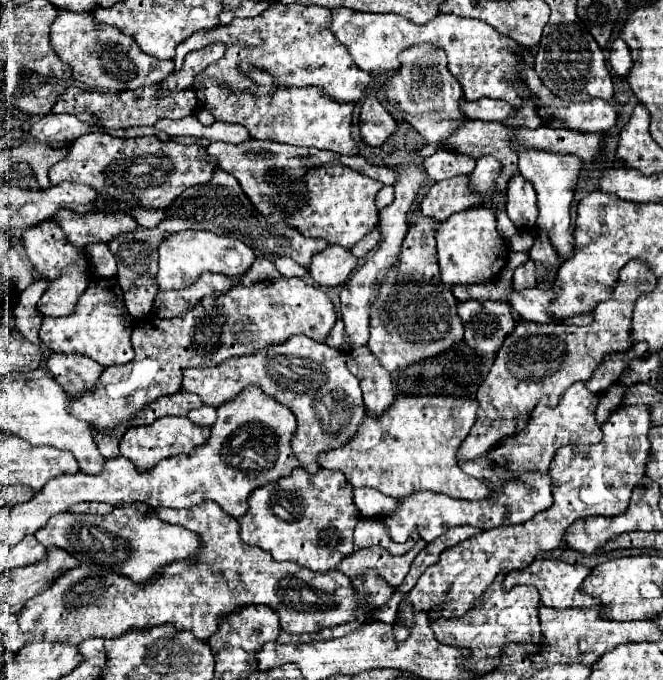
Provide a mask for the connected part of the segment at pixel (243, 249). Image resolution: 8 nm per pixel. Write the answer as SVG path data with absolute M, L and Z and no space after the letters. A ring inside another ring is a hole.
M179 231L165 237L159 245L159 289L181 289L191 285L201 273L221 273L227 277L243 275L255 261L255 253L239 239L215 235L211 231Z

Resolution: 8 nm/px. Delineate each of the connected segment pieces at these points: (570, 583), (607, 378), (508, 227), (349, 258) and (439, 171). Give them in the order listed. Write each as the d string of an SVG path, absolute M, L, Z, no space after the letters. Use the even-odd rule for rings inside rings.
M535 559L523 573L511 573L505 577L503 581L503 589L509 591L513 589L515 585L533 585L537 587L539 595L541 595L541 603L545 607L551 607L551 609L571 609L571 607L577 607L577 609L583 609L583 607L595 607L599 605L599 601L595 601L593 597L585 595L581 591L581 585L585 581L585 577L591 573L591 569L587 567L575 567L575 565L569 565L569 563L563 563L563 561L549 561L549 559Z
M637 343L627 351L617 351L617 353L609 353L607 357L603 357L601 365L593 371L591 379L585 383L585 387L599 395L603 391L607 391L613 383L617 383L617 377L623 373L623 369L627 367L627 363L631 363L637 355L645 355L647 351L647 343Z
M499 209L499 213L497 213L497 231L501 233L503 239L509 239L511 235L517 233L517 229L515 229L515 225L509 221L505 209Z
M327 245L325 251L311 259L309 275L317 285L337 287L347 281L351 271L357 267L357 259L339 245Z
M437 151L435 155L424 159L423 167L429 176L438 182L453 175L469 175L475 169L475 159L459 153Z

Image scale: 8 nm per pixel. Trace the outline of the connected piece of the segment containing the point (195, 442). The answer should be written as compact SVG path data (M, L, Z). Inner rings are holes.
M161 417L159 421L155 421L151 425L129 429L123 435L123 439L119 443L119 449L121 449L123 457L131 459L135 463L135 467L141 473L145 473L145 471L153 469L163 459L169 459L169 457L175 457L175 455L181 455L181 453L183 455L193 453L197 447L201 447L209 439L209 435L211 435L209 427L195 425L187 417Z

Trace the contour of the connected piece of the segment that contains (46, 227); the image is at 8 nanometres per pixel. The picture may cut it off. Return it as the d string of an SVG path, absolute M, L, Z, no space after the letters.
M43 221L37 227L27 229L21 235L21 241L23 241L27 257L29 257L31 265L35 267L35 271L39 273L39 277L47 277L51 281L51 285L45 289L43 297L37 303L39 313L47 315L47 317L71 315L75 311L79 295L87 289L87 285L91 281L91 267L89 267L89 259L87 259L85 251L71 245L67 241L67 235L55 221Z

